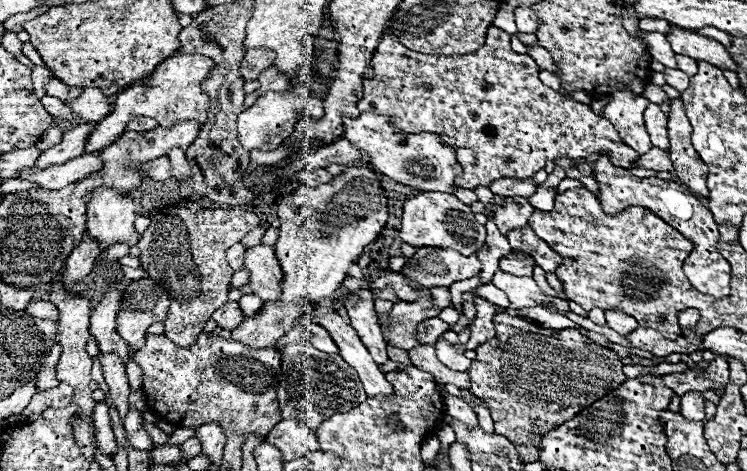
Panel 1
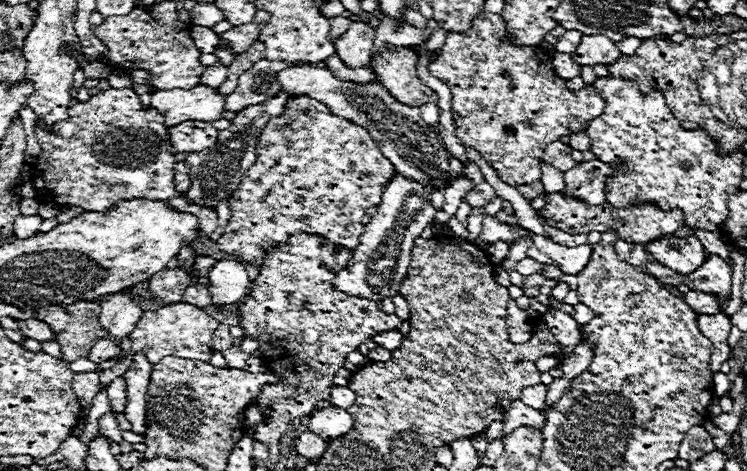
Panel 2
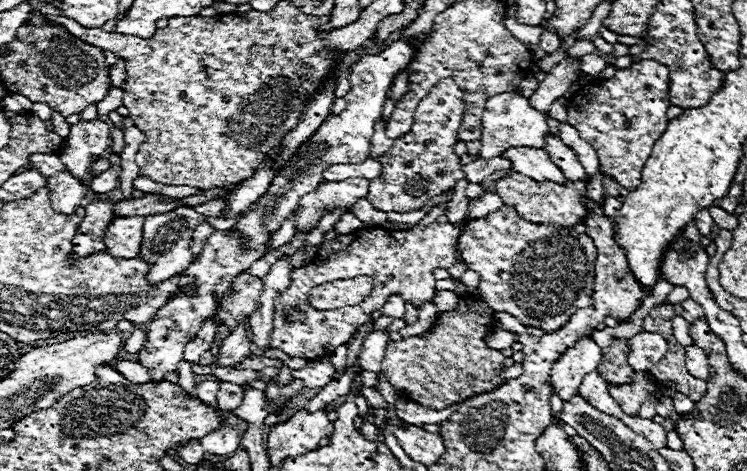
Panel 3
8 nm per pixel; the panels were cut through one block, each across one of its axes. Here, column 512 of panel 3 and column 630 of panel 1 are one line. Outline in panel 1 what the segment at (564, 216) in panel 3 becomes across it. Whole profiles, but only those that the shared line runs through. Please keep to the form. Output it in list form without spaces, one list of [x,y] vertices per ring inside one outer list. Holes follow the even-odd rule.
[[[600,154],[600,158],[594,162],[592,178],[598,182],[596,198],[600,200],[600,206],[608,216],[616,216],[616,212],[622,212],[630,206],[642,206],[660,216],[664,222],[668,222],[672,228],[676,228],[680,234],[696,244],[694,252],[688,256],[688,260],[684,260],[684,274],[698,292],[710,294],[714,298],[724,298],[730,294],[730,264],[716,252],[716,244],[720,240],[718,224],[714,222],[710,210],[700,204],[700,200],[690,194],[684,184],[660,178],[636,178],[630,174],[630,170],[612,166],[608,156],[604,154]]]

